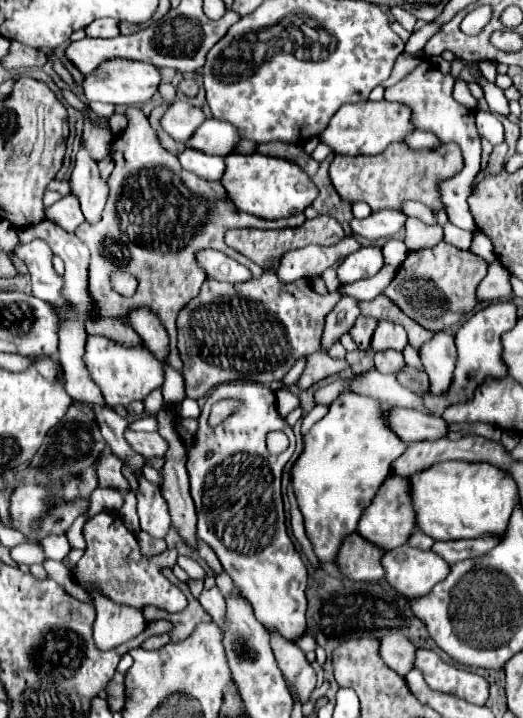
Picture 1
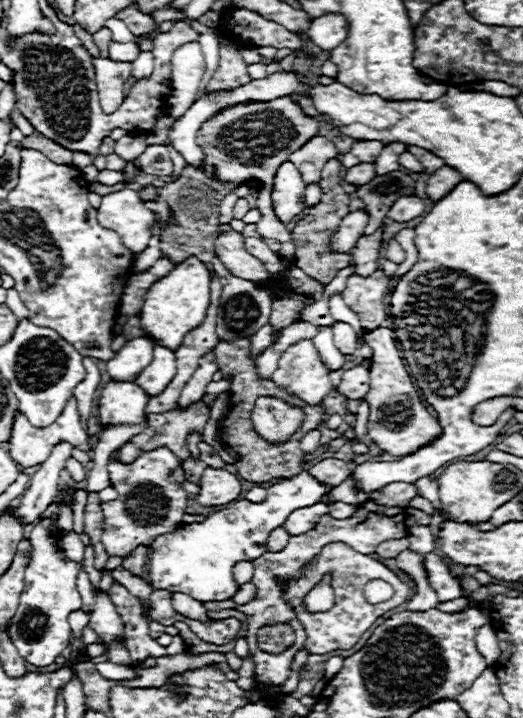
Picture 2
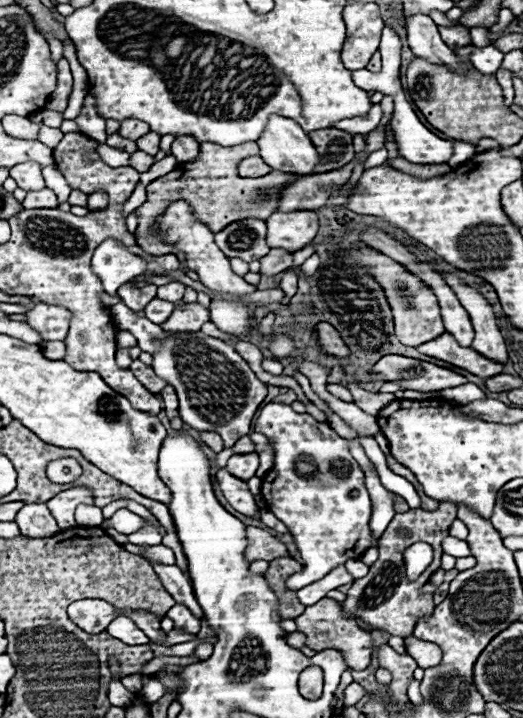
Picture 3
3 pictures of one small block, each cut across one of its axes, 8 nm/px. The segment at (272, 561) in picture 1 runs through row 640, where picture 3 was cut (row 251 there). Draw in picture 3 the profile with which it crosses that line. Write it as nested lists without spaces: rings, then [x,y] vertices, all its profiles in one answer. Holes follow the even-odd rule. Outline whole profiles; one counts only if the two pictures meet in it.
[[[274,212],[268,220],[268,246],[296,252],[318,232],[316,212]]]

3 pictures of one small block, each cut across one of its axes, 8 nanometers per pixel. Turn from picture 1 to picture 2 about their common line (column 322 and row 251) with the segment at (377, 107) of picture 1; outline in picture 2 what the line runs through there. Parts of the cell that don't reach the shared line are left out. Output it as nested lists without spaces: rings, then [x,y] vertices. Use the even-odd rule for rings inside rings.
[[[122,188],[102,196],[98,222],[104,228],[114,230],[132,254],[140,254],[148,248],[152,238],[152,220],[154,214],[146,208],[136,190]]]

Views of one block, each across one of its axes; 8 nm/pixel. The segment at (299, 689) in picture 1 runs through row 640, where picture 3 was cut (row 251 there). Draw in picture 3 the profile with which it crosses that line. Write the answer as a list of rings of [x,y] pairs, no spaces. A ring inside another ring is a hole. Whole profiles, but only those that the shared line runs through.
[[[272,248],[270,254],[260,260],[260,264],[262,264],[260,274],[264,276],[280,274],[292,266],[292,252],[286,252],[284,248]]]

